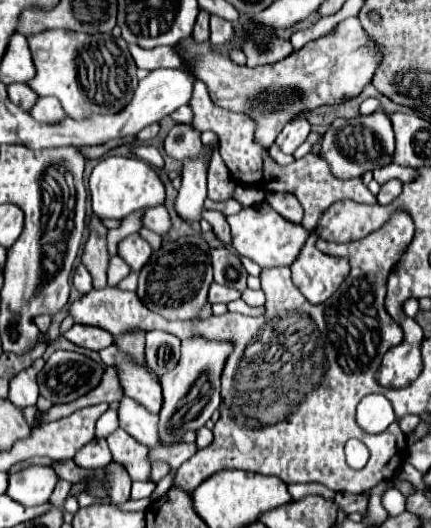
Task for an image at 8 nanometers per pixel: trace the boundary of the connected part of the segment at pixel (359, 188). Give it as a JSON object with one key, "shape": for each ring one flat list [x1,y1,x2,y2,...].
{"shape":[[194,81,194,91,192,91,192,99,188,101,192,113,194,113,194,119,192,119,192,127,196,127,196,131,214,131,220,139,220,155,226,163,226,167,230,169,230,175,234,181,242,181,242,183,250,183,250,177,252,177,252,183,254,185,260,185,262,189,268,189,268,191,288,191,292,193,300,205,304,207,304,221,302,225,306,225,308,229,314,229,316,221,320,219,322,211,326,207,330,207,332,203,336,201,342,201,342,199,352,199,352,201,358,201,358,203,376,203,376,197,368,191,368,187,362,183,362,179,350,179,350,181,344,181,344,179,336,179,328,167,328,163,324,163,320,157,314,157,314,155,306,155,302,157,300,161,294,161,286,167,280,167,276,165,268,151,264,147,260,147,256,141,254,141,254,129,256,129,256,123,252,123,250,117,246,115,236,115,232,111,226,111,218,105,214,105,210,99,208,99,208,89,202,81]]}

